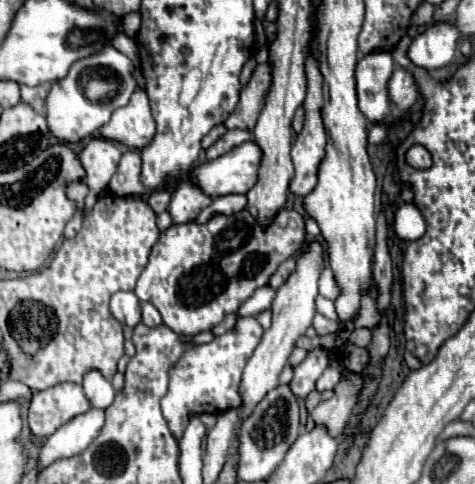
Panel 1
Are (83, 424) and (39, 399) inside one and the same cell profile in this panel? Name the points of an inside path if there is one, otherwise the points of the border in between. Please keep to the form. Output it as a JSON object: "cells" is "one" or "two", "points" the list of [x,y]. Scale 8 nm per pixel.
{"cells":"two","points":[[42,441],[46,437],[51,436],[51,434],[54,434],[71,418],[84,414],[92,407]]}

